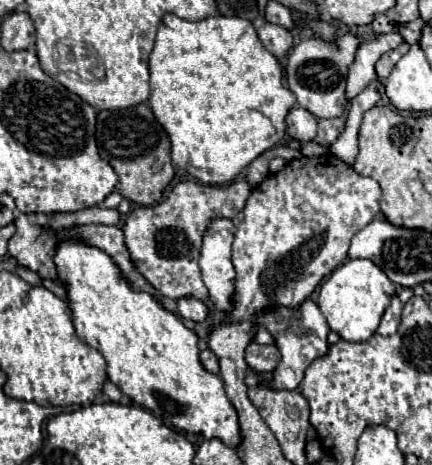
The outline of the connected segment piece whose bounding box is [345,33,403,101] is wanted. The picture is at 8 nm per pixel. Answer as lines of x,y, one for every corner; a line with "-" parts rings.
389,33
389,35
377,35
373,41
363,43
357,53
355,53
355,61
349,67
349,75
347,75
347,89
345,89
345,97
347,101
351,101
355,95
359,95
375,77
375,63
377,59
395,49
399,43
403,43
399,33

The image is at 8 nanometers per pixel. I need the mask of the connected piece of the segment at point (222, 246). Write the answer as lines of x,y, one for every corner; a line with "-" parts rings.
213,219
203,235
203,249
199,257
199,267
203,273
205,287
209,289
211,301
217,309
231,309
231,293
235,281
235,269
231,263
231,243
235,225
231,219

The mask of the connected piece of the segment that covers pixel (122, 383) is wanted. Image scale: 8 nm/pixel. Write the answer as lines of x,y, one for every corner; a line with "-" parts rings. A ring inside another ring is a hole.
67,239
57,245
53,261
57,265
61,281
67,285
65,289
69,293
69,307
73,311
75,331
83,343
97,349
105,357
109,379
137,405
153,411
153,415
159,415
163,423
169,423
171,427
187,433
195,433
195,429
199,429
205,439
217,437
227,447
239,447
239,443
243,441
239,415
233,403
227,399
223,379
219,375
209,373
201,365
197,341
191,339
197,337
195,331
185,327
175,313
159,305
149,293
135,293
131,285
125,279
121,279
121,273
111,261
111,257
97,247
89,247
77,239
-
187,418
190,418
192,423
187,423

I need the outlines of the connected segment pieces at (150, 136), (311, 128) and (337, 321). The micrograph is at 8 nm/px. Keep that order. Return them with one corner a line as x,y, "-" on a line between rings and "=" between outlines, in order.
147,103
131,109
99,111
97,115
99,155
119,175
117,191
135,205
155,205
163,189
171,183
175,169
171,163
171,143
165,129
157,123
=
293,107
287,115
287,135
301,143
313,141
317,133
317,119
303,107
=
347,259
321,285
317,305
325,315
331,331
335,331
345,341
361,343
375,333
381,315
387,309
393,295
395,295
395,285
375,263
371,263
369,259

